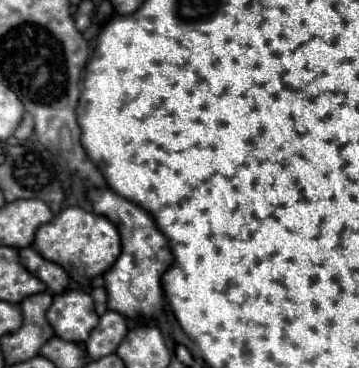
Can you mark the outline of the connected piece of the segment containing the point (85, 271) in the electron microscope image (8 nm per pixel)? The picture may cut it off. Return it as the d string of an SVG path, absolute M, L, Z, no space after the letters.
M69 206L53 216L51 222L41 224L35 232L33 248L47 260L62 266L81 287L88 286L93 276L101 276L117 260L121 240L115 224L105 216L97 216L79 206Z

